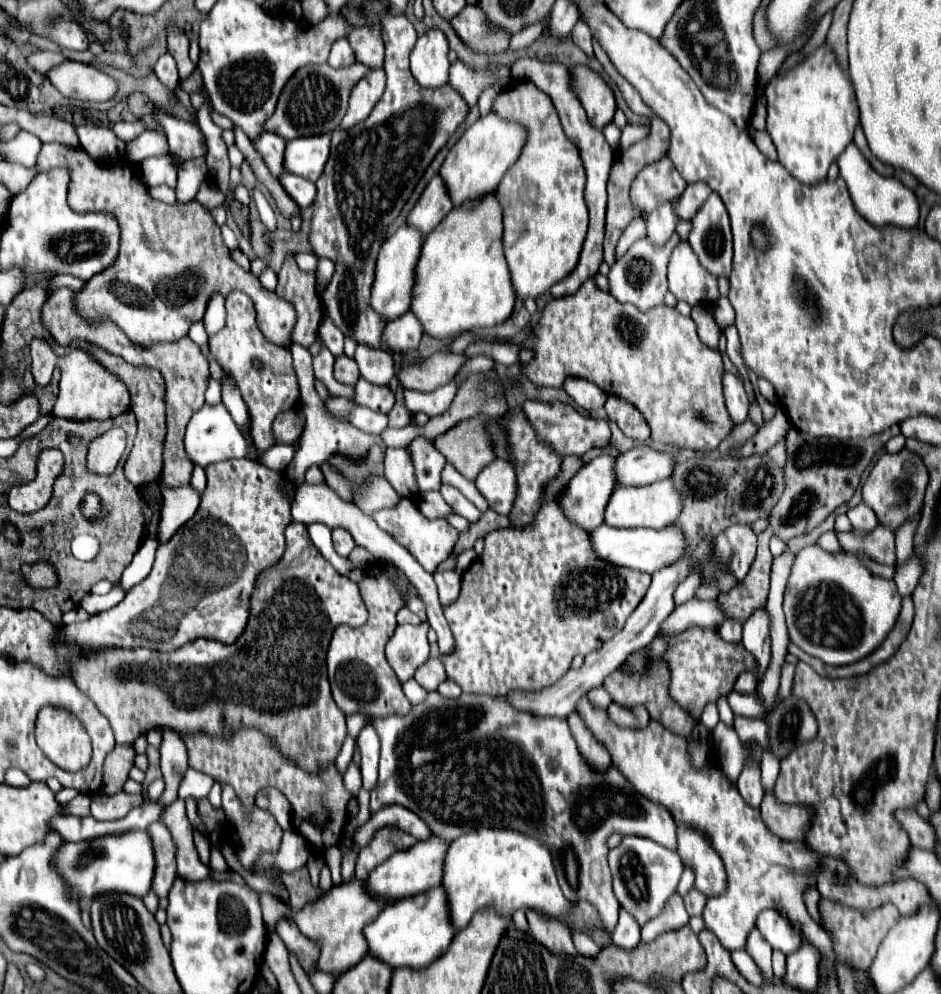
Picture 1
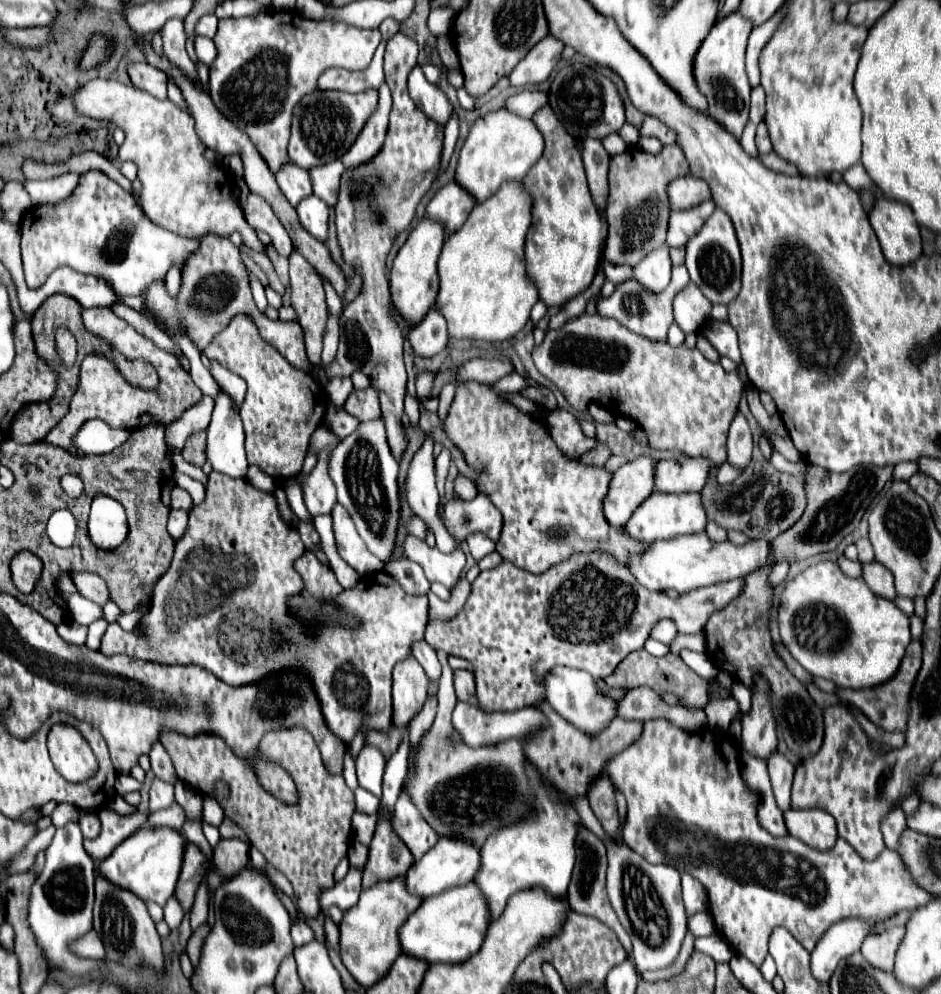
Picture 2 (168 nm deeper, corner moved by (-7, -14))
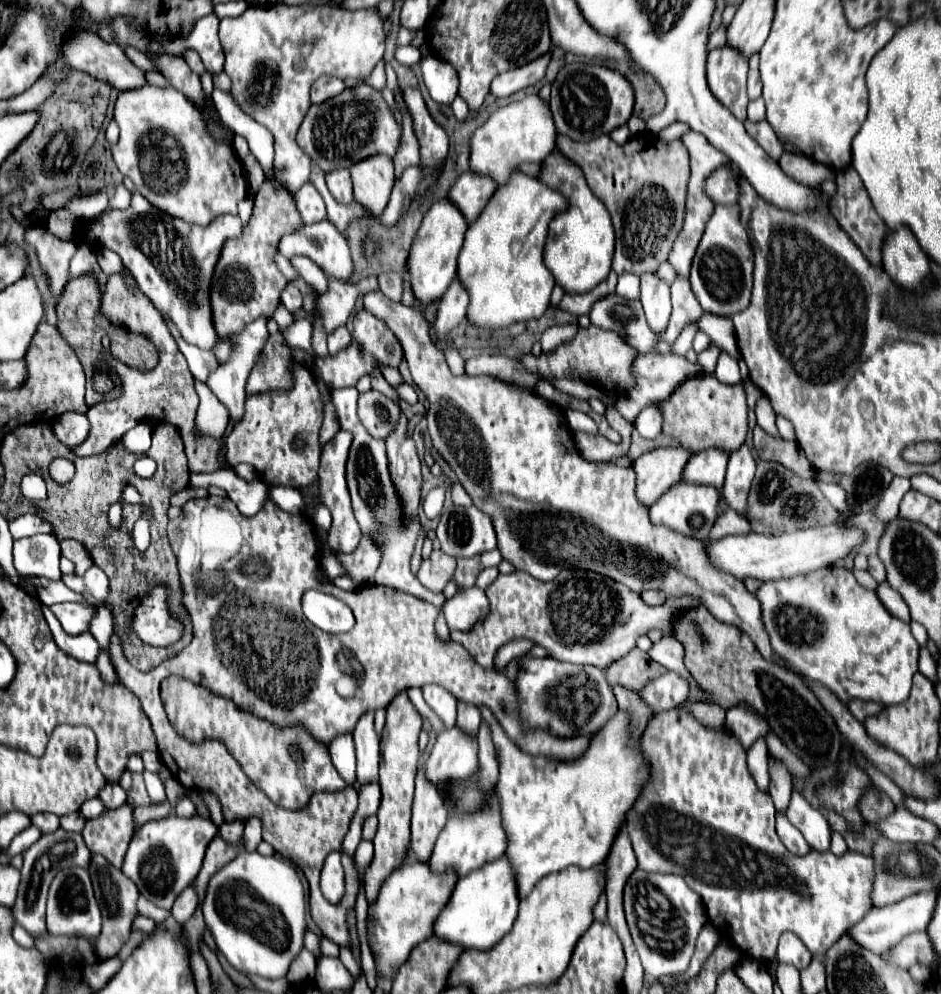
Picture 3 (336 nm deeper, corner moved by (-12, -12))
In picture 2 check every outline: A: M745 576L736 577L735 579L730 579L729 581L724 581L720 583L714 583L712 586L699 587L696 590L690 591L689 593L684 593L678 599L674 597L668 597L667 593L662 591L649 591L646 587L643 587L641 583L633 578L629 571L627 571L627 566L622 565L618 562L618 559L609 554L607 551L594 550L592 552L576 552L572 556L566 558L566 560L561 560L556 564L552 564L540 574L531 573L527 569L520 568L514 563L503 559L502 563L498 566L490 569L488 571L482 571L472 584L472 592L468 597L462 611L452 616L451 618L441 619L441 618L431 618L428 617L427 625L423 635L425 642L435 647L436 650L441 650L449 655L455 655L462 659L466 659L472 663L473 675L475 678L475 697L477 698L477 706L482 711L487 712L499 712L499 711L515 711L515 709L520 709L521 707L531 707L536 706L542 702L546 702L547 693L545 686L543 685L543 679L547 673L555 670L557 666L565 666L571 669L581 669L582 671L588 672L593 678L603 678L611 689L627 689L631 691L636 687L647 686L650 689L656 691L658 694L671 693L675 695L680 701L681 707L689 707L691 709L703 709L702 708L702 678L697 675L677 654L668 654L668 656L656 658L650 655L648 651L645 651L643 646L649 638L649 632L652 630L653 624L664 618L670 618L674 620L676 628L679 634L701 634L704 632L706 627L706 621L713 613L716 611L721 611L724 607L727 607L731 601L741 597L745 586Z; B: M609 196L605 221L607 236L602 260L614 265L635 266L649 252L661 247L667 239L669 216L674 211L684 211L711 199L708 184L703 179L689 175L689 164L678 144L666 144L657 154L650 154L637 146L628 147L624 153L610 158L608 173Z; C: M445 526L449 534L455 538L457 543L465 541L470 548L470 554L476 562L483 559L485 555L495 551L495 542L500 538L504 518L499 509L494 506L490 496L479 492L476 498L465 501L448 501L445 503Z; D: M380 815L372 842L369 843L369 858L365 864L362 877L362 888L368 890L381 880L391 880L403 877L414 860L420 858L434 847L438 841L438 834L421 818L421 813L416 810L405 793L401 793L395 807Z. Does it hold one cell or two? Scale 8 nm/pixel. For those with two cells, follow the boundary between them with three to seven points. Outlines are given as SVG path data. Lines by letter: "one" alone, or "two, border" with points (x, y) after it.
A: two, border (642, 648), (632, 650), (610, 674), (603, 678)
B: two, border (688, 174), (677, 176), (665, 187), (667, 204), (671, 211)
C: two, border (465, 540), (471, 532), (481, 531), (495, 541)
D: two, border (392, 809), (390, 814), (391, 829), (406, 845), (415, 859)

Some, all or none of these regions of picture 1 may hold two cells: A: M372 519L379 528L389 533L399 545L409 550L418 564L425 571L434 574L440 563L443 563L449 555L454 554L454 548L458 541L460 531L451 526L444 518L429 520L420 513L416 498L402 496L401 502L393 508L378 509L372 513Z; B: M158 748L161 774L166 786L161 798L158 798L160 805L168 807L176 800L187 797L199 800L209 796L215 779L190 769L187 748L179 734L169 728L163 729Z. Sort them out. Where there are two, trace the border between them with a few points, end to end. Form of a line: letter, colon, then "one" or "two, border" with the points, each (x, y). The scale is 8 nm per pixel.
A: one
B: two, border (189, 767), (184, 772), (178, 785), (178, 799)

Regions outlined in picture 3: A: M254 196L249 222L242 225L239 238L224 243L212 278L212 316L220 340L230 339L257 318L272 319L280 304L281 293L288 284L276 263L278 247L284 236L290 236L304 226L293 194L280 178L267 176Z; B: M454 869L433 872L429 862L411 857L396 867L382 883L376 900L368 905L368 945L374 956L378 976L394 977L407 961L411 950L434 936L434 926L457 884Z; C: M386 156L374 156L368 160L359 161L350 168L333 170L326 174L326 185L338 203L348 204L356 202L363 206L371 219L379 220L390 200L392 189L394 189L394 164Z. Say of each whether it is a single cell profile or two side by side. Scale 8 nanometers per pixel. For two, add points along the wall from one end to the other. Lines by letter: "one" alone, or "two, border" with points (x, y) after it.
A: one
B: one
C: two, border (350, 168), (349, 176), (354, 201)

